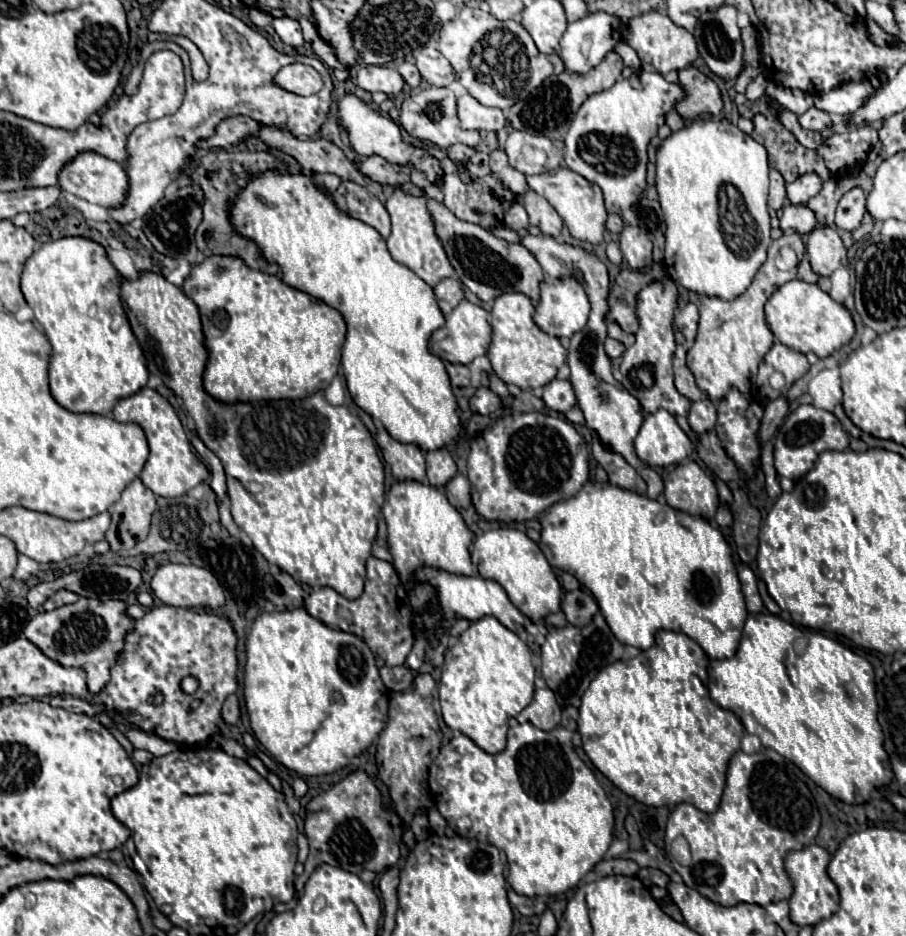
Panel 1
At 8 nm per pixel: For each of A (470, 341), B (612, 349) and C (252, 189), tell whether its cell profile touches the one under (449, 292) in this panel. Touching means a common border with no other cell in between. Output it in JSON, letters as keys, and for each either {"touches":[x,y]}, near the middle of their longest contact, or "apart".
{"A":{"touches":[454,307]},"B":"apart","C":{"touches":[437,303]}}

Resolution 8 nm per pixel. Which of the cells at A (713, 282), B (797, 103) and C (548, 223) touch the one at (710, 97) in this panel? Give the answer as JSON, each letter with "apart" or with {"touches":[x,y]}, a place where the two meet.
{"A":{"touches":[705,117]},"B":"apart","C":"apart"}

